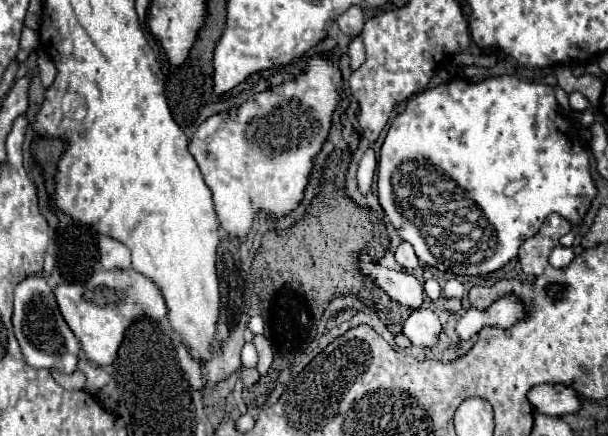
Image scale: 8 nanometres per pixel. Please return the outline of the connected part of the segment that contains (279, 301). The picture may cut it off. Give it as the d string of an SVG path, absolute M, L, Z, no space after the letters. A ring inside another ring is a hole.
M339 159L335 165L331 165L329 173L325 173L325 167L321 167L319 173L323 173L321 189L307 209L307 215L287 231L269 231L263 237L257 257L251 265L261 315L267 323L267 331L277 355L293 357L297 351L309 345L315 337L315 325L319 323L325 307L333 297L339 295L351 293L369 307L375 307L379 319L393 335L401 333L405 317L409 317L411 313L409 307L397 305L397 301L391 303L391 299L381 289L377 289L359 273L359 253L367 251L379 261L387 253L391 239L385 231L383 221L379 221L375 213L355 205L347 197L347 161ZM283 335L287 337L287 341L277 341Z

